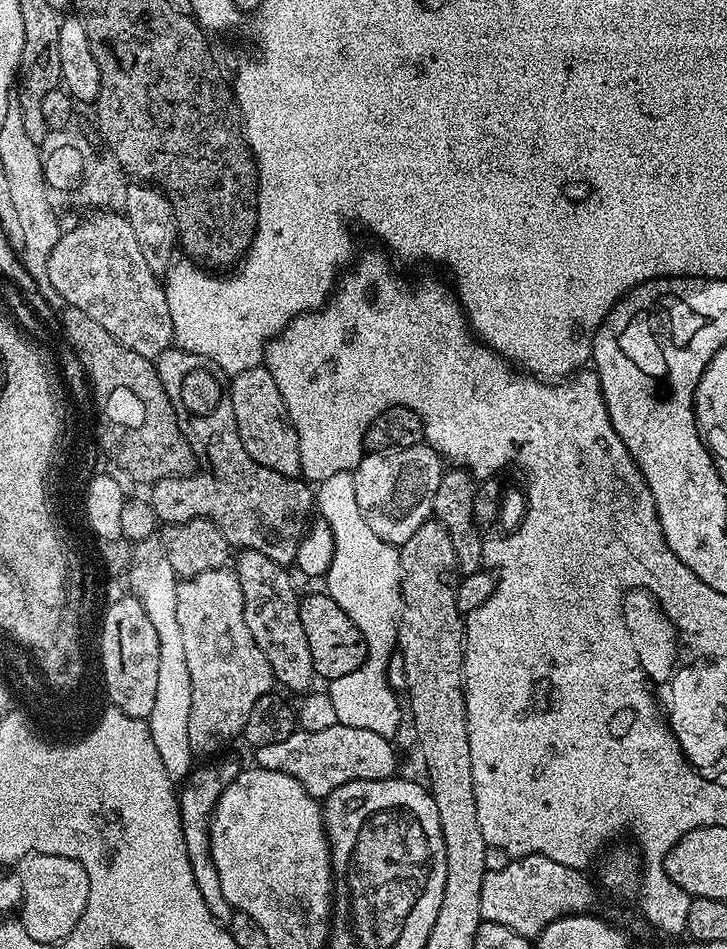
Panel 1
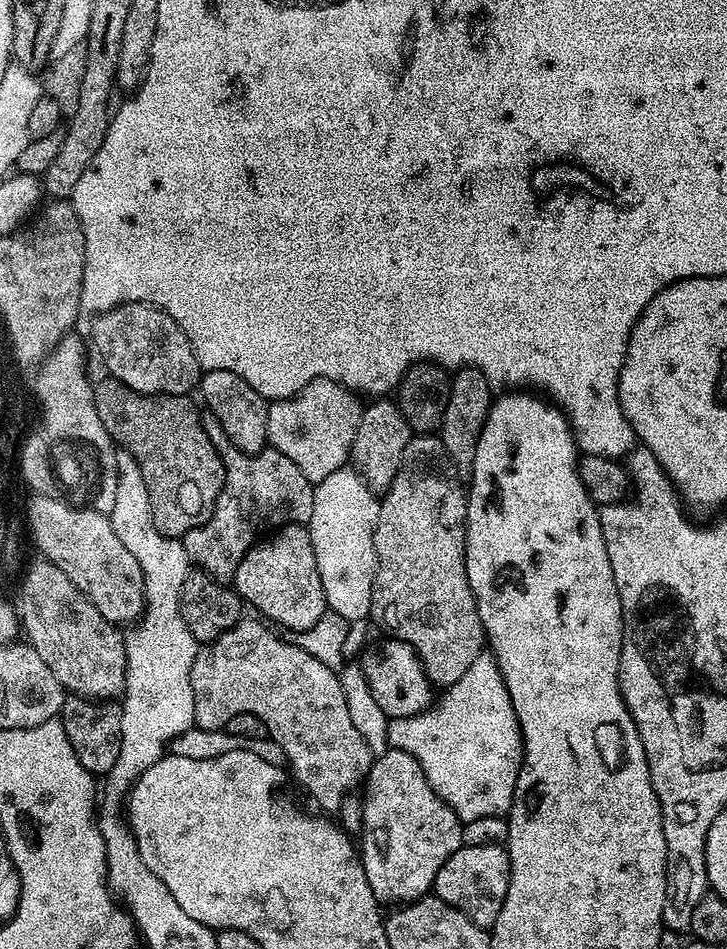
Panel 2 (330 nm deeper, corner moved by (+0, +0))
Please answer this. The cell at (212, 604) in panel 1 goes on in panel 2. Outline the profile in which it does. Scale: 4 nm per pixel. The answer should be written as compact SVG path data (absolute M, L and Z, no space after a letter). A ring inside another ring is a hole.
M248 618L241 619L240 623L234 625L226 634L222 634L214 642L203 645L203 647L197 651L196 657L194 658L194 666L190 670L190 686L194 690L195 727L208 731L224 730L227 729L230 718L234 718L234 714L246 714L247 712L254 714L258 718L262 718L262 722L266 722L268 738L274 742L278 742L278 746L282 746L287 767L290 769L290 772L292 767L292 772L296 775L297 782L316 799L316 804L320 807L317 809L324 814L336 814L339 807L342 806L342 800L346 798L347 795L355 793L357 789L363 785L364 781L367 780L368 771L374 759L362 734L358 732L357 727L355 727L354 723L350 720L350 713L347 710L345 685L333 668L330 666L322 666L322 662L318 662L318 658L314 658L311 654L306 654L306 650L302 650L297 644L293 644L291 639L284 637L283 640L282 637L275 636L275 634L271 632L273 629L269 627L267 623L261 622L259 619L256 620L248 620Z

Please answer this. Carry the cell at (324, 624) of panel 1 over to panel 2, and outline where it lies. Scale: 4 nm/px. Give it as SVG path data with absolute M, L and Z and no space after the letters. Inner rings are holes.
M384 638L380 648L372 648L365 654L362 667L363 683L368 684L378 706L382 708L389 720L417 716L433 703L433 685L424 672L418 654L406 642L395 638Z

